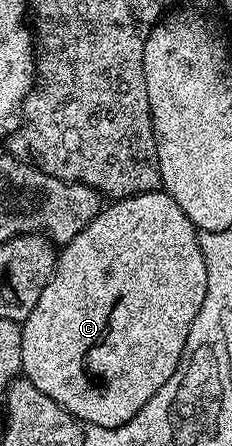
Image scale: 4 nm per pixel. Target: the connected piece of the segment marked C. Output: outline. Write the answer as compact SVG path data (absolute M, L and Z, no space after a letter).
M156 189L149 193L134 195L128 199L116 199L108 202L99 210L97 217L73 237L73 241L62 244L55 260L55 273L52 275L49 285L41 293L41 301L33 305L33 313L22 323L21 333L21 361L23 362L22 374L45 397L53 397L57 405L61 405L64 411L75 416L76 419L92 427L120 427L125 425L136 413L173 377L177 365L183 356L183 350L189 337L189 329L193 325L193 317L201 309L201 301L205 301L205 257L201 257L201 245L199 244L199 231L185 217L181 205L173 201L173 197L162 189Z

